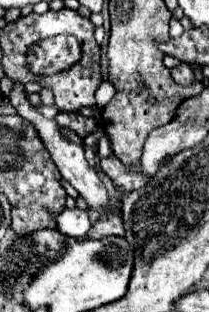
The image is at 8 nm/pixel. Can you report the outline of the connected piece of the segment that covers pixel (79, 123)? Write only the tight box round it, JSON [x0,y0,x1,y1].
[54,112,96,138]

